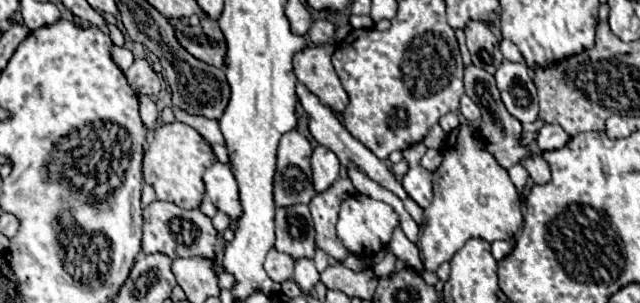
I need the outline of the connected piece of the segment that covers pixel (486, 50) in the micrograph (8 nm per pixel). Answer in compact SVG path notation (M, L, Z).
M469 22L465 26L465 36L473 64L487 70L489 74L495 74L503 54L499 50L499 40L489 30L489 26L483 22Z

